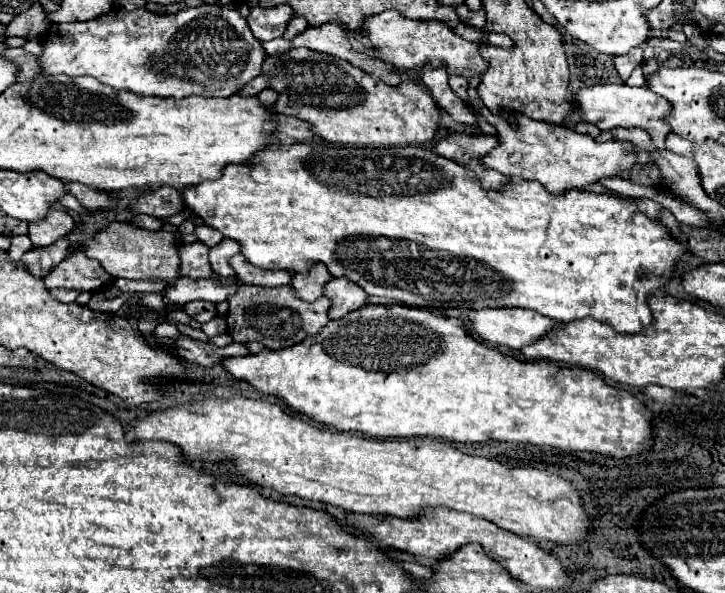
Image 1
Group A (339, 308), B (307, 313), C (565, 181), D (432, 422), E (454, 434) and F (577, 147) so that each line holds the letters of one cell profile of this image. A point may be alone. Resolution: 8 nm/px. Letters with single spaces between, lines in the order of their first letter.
A
B
C F
D E

